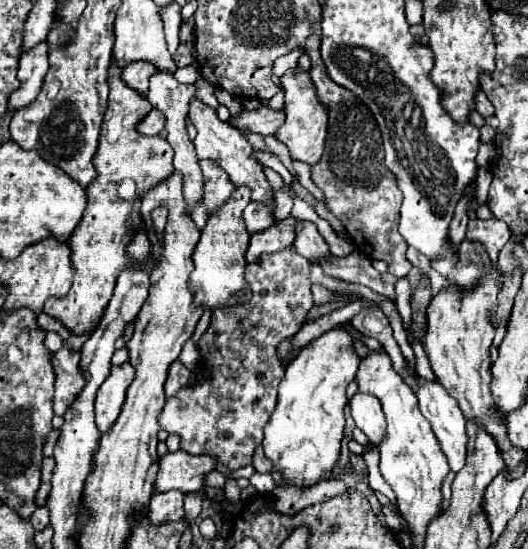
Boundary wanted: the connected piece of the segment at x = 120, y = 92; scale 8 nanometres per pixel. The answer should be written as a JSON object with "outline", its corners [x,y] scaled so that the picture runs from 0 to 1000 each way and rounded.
{"outline":[[[210,106],[206,120],[206,160],[210,160],[210,211],[195,215],[191,248],[188,248],[188,273],[184,288],[176,288],[184,328],[165,342],[165,379],[134,426],[134,455],[138,455],[138,485],[142,506],[131,536],[123,543],[93,543],[81,557],[81,568],[116,583],[131,601],[142,608],[157,608],[176,601],[188,590],[188,579],[214,539],[214,525],[222,503],[233,492],[267,488],[290,495],[301,481],[290,459],[259,481],[244,463],[241,448],[252,441],[256,419],[271,415],[267,393],[267,361],[316,328],[328,317],[328,270],[303,246],[275,248],[259,237],[271,215],[290,200],[278,175],[263,164],[241,157],[229,142],[233,124],[222,120],[218,106]]]}

